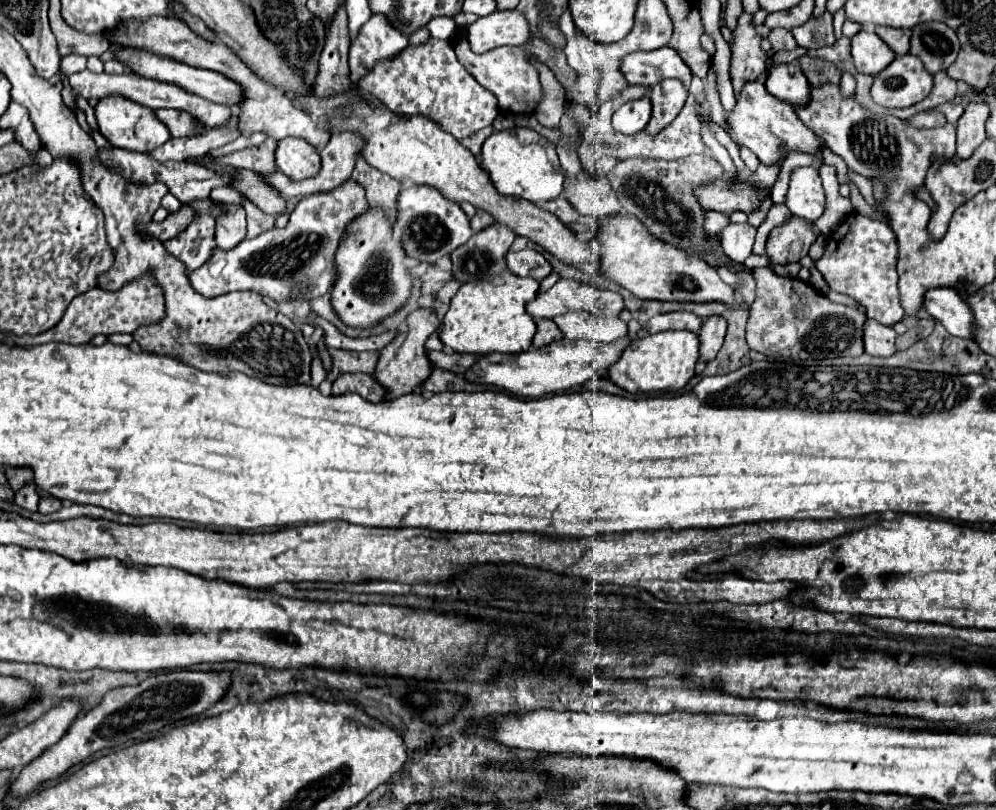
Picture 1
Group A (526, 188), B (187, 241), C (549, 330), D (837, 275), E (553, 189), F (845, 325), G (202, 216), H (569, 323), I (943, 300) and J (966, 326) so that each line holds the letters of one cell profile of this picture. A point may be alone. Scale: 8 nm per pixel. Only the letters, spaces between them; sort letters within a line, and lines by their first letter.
A E
B G
C
D
F
H
I J

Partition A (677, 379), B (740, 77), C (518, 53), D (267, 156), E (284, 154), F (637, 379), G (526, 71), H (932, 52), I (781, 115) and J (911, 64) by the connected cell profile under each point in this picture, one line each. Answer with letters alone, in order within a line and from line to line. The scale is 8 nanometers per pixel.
A F
B
C G
D
E
H
I
J

